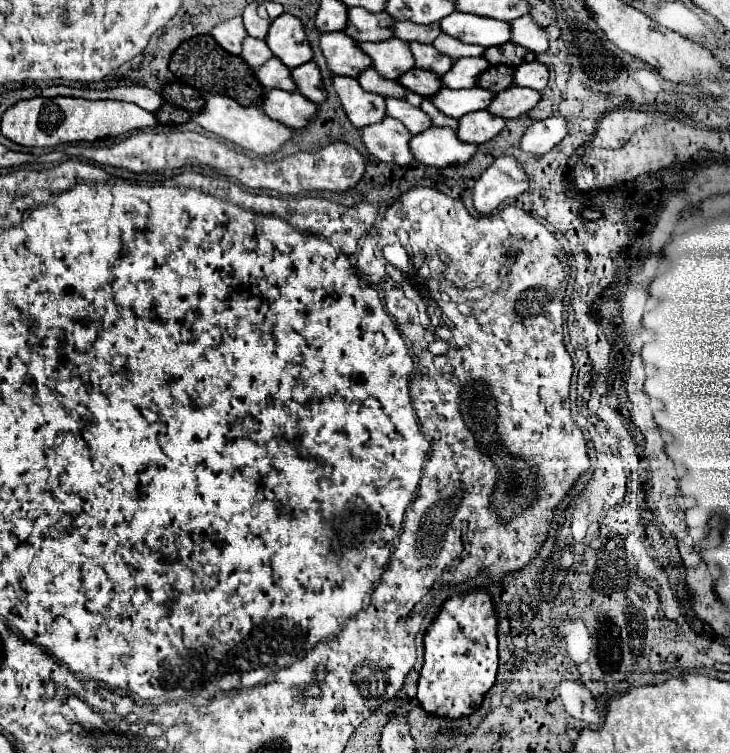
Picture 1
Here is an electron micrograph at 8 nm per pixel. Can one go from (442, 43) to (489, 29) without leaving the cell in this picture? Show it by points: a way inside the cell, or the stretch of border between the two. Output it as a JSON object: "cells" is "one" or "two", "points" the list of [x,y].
{"cells":"two","points":[[442,33],[447,34],[448,36],[453,36],[454,38],[457,38],[458,40],[465,42],[466,44],[483,46],[485,49]]}

